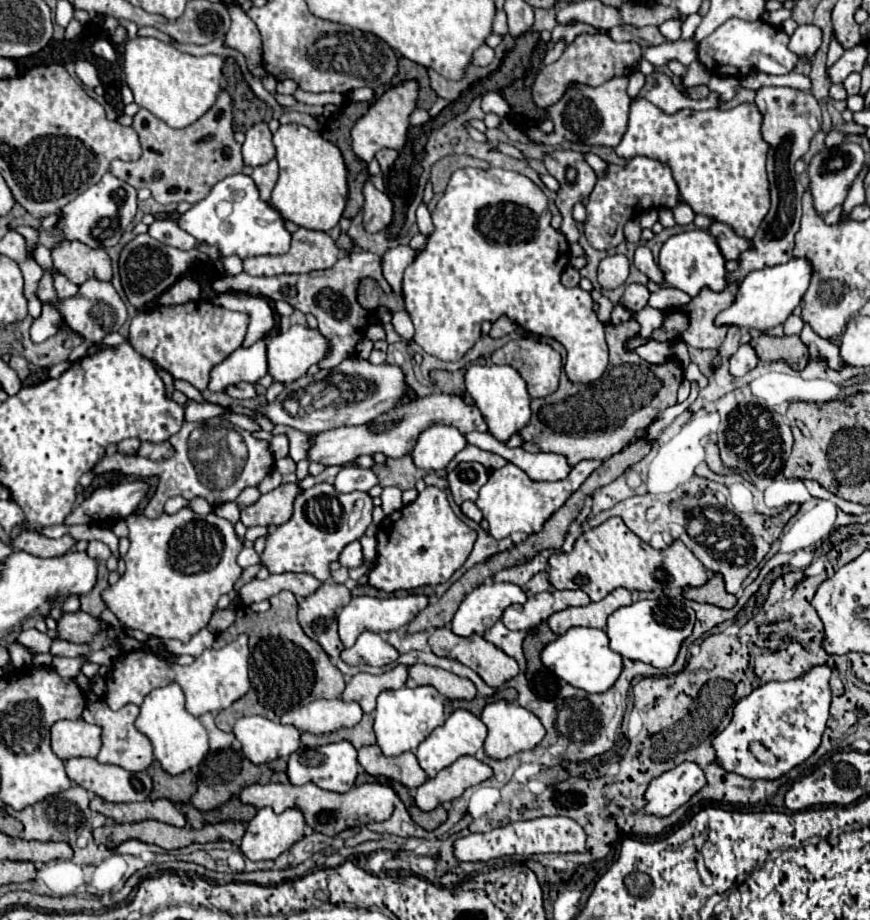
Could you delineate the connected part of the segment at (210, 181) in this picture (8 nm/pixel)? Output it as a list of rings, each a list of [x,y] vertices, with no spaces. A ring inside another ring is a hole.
[[[226,90],[220,92],[216,104],[202,118],[182,130],[170,128],[146,108],[138,110],[132,128],[140,138],[142,156],[138,162],[112,162],[110,172],[136,190],[148,188],[160,204],[182,200],[200,202],[222,178],[240,174],[244,168],[240,144],[232,132],[232,98]]]

